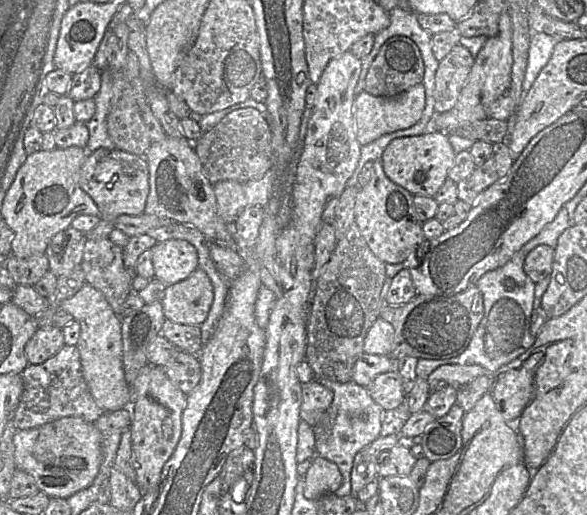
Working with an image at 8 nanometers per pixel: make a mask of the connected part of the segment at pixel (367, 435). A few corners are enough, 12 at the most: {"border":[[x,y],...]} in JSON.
{"border":[[318,381],[333,393],[331,428],[316,439],[301,419],[296,461],[335,463],[351,495],[360,450],[380,436],[385,410],[353,381]]}

